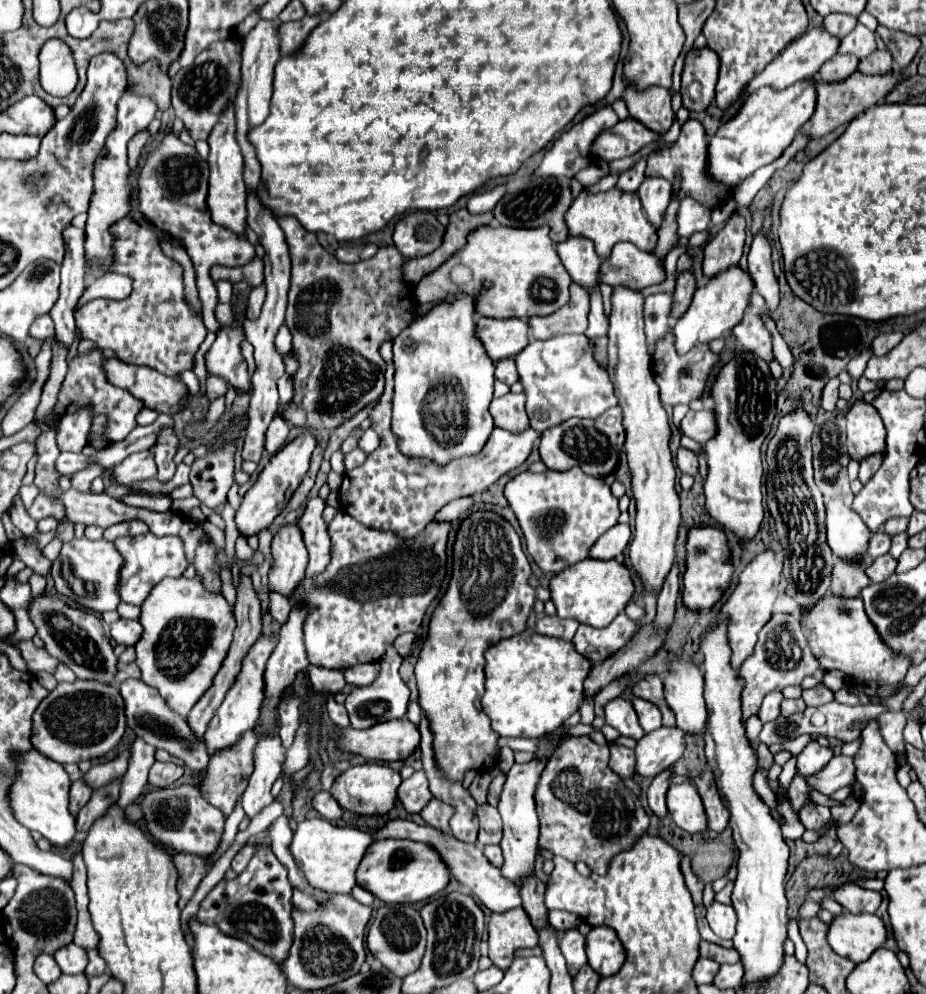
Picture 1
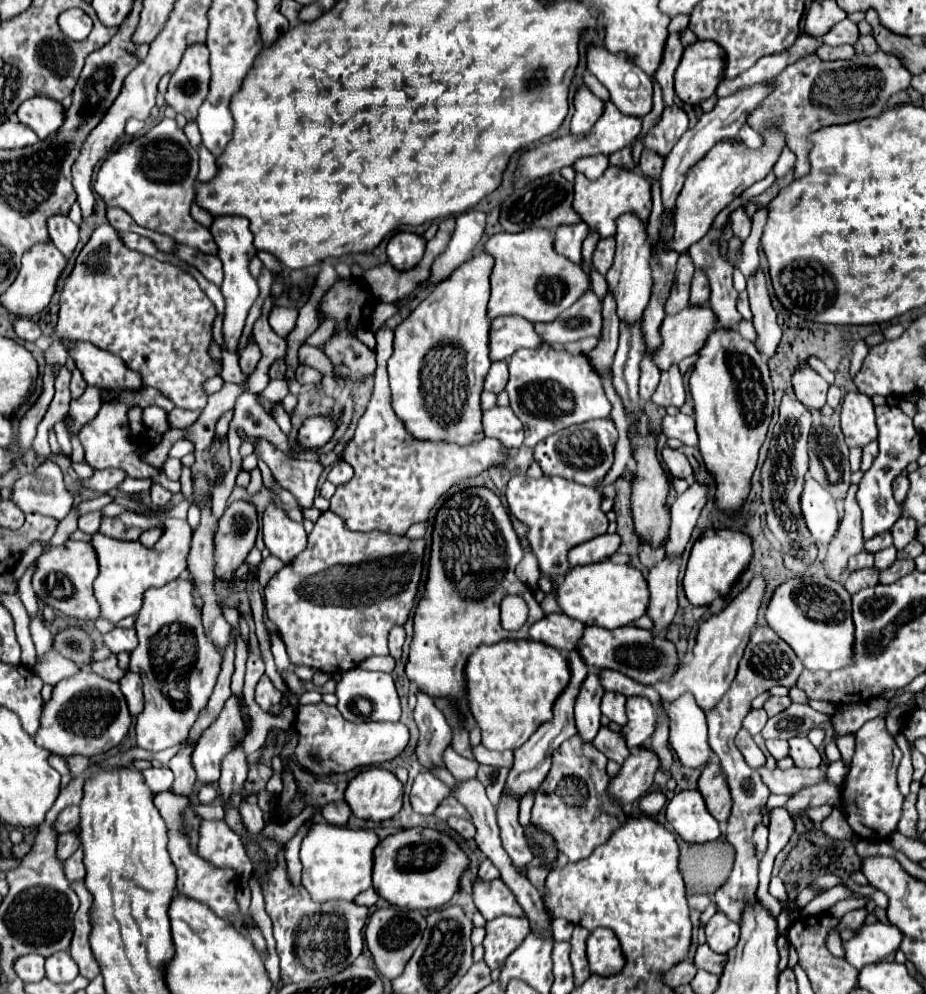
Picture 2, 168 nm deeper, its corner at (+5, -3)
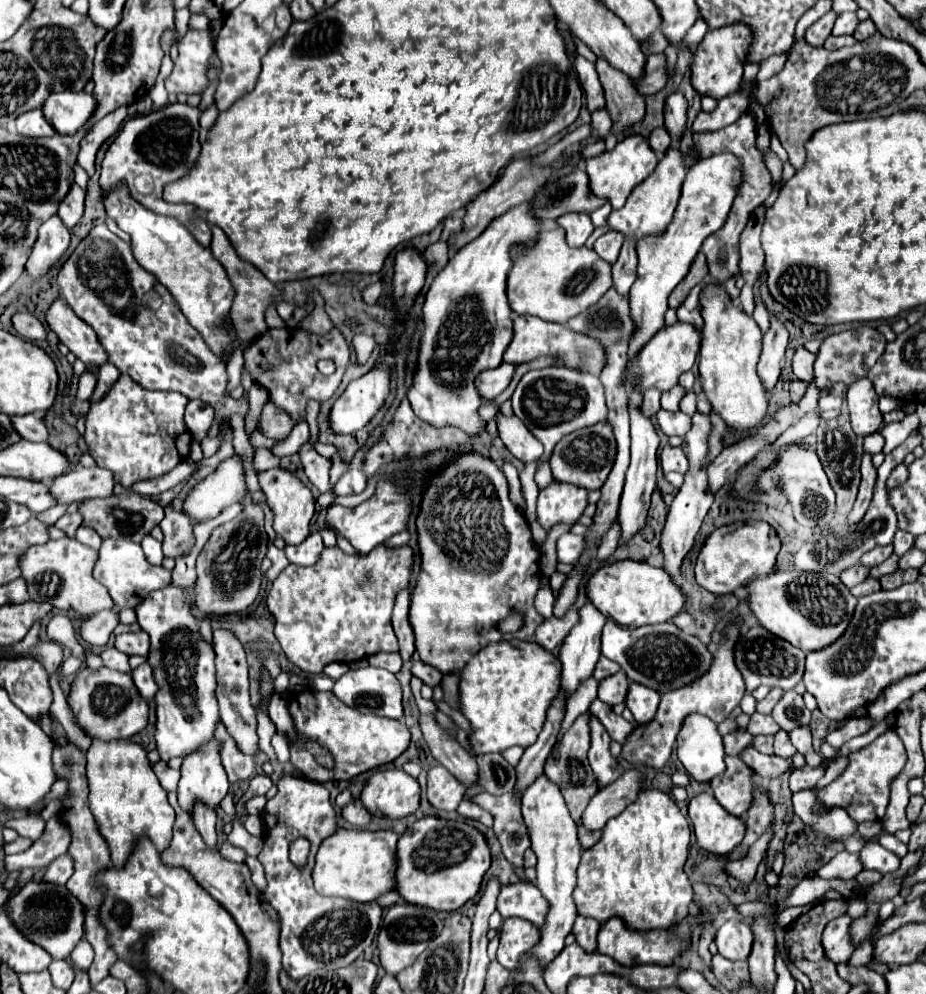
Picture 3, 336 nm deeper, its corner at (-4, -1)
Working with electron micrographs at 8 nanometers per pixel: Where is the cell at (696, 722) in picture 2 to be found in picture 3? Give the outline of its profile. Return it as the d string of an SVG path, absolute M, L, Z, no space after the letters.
M689 715L683 721L677 735L677 755L687 773L699 783L709 783L725 771L721 735L705 715Z

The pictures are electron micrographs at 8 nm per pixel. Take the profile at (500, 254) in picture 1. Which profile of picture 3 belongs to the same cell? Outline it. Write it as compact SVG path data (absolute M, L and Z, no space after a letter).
M557 227L557 229L543 229L539 233L539 241L537 241L535 249L531 249L531 251L517 249L513 253L513 269L507 279L507 297L509 297L511 309L517 315L529 313L529 315L541 317L545 321L567 323L571 317L575 317L575 315L583 313L585 309L589 309L591 305L595 305L603 297L603 293L611 287L613 287L611 265L607 261L603 261L601 257L597 257L597 253L593 249L587 249L587 247L571 249L565 243L565 229Z

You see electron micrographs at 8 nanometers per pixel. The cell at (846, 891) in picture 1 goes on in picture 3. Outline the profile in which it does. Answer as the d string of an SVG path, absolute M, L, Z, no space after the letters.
M849 915L837 917L837 919L829 921L829 925L825 925L821 945L825 949L825 955L833 963L845 963L853 953L853 945L851 945L851 937L849 937L849 925L851 925Z

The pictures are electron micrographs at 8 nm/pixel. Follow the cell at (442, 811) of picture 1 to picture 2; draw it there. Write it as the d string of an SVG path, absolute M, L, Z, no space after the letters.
M448 795L448 797L444 799L444 803L440 803L440 807L434 811L434 817L438 817L440 821L446 821L448 817L454 817L454 815L456 815L456 817L466 817L466 819L470 819L470 817L468 817L468 811L464 809L464 805L460 805L454 795Z

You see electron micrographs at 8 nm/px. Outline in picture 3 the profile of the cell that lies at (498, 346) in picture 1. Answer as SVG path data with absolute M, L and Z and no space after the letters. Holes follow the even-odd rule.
M519 315L513 319L515 325L515 337L511 341L511 345L507 347L503 359L507 363L513 365L521 365L521 363L531 363L539 357L553 357L559 359L557 365L563 367L577 367L583 373L593 373L599 377L601 369L605 367L605 349L603 343L593 339L593 337L585 337L583 333L577 333L573 329L569 329L567 325L559 325L559 323L547 323L539 317L533 315ZM599 365L599 367L597 367Z

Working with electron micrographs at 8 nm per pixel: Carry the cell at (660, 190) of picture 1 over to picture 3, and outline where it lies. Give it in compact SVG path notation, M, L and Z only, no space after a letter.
M657 127L657 129L653 129L651 135L649 135L649 143L651 143L651 149L653 149L657 155L663 155L663 153L671 147L673 139L671 139L671 135L669 135L669 131L667 131L665 127Z

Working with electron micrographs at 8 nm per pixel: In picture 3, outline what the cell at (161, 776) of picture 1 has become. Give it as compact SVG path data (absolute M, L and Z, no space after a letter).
M159 761L159 763L153 765L153 771L155 771L155 775L157 775L157 779L159 779L163 789L177 791L177 781L181 777L177 769L171 769L169 763L165 763L165 761Z

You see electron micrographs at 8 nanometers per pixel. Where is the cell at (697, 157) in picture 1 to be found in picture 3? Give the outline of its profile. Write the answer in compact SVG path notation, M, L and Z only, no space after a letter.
M675 91L665 99L665 127L669 129L671 137L683 135L687 125L687 101L685 97Z

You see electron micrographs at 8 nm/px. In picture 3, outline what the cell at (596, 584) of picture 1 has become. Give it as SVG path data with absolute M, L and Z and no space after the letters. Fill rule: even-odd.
M643 561L607 563L595 571L587 583L591 603L619 625L655 625L665 623L685 609L685 593L673 583L665 569ZM631 621L631 623L629 623Z

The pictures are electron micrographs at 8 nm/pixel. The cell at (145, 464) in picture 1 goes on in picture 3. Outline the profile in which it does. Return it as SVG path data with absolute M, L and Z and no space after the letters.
M75 465L69 473L55 477L49 485L49 493L57 497L59 503L71 505L75 501L85 501L93 497L109 497L113 493L113 473L101 467L81 467Z

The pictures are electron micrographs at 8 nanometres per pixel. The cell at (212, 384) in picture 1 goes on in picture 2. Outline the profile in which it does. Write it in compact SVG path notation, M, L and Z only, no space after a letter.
M172 409L172 411L168 413L168 425L170 425L170 427L180 427L180 429L184 429L184 427L190 427L190 425L198 419L198 415L200 415L200 411Z

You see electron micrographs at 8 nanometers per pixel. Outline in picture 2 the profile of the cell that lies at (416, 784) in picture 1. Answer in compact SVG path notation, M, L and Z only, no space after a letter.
M420 773L414 779L412 791L410 791L410 805L420 815L432 815L434 809L440 805L444 797L450 795L450 789L432 773Z

